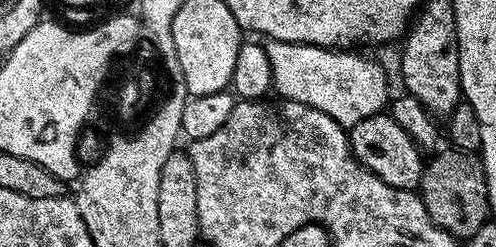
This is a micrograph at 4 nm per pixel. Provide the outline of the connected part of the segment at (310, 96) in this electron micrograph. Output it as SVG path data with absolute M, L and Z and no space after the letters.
M268 39L264 46L267 59L271 59L276 96L315 107L323 111L323 115L331 115L335 123L351 127L382 112L391 100L389 77L384 67L369 57L360 57L357 54L360 52L324 49L318 45L300 45L279 39Z

